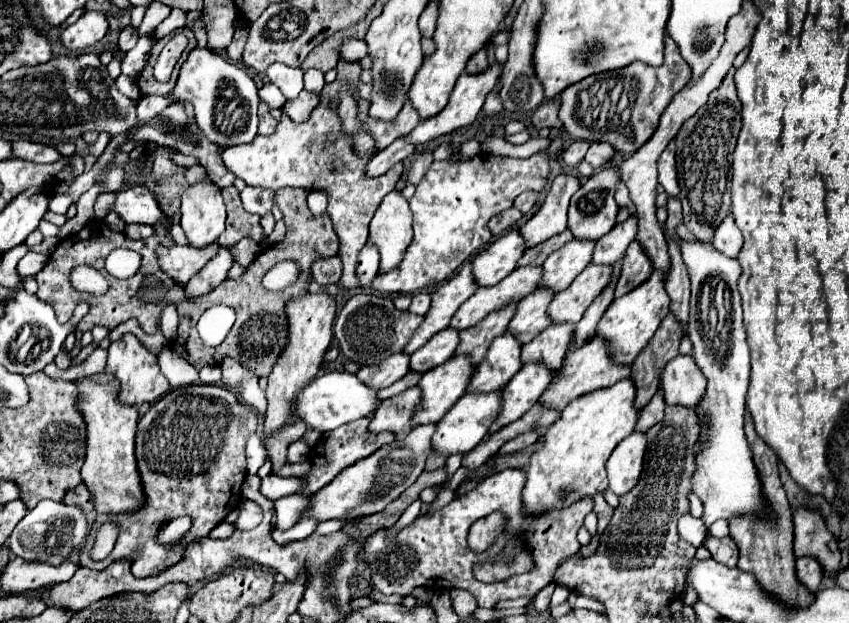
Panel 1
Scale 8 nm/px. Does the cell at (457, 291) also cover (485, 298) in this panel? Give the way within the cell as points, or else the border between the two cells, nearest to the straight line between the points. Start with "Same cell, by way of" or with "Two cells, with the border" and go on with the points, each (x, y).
Two cells, with the border (448, 328), (457, 309), (469, 297), (472, 297), (478, 288)

